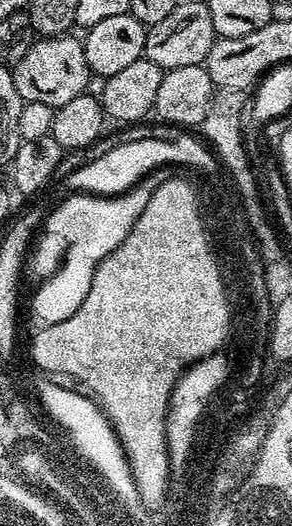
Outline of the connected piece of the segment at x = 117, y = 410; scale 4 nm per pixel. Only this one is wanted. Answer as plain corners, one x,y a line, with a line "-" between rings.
163,180
120,245
98,263
84,304
72,312
69,321
56,324
33,345
33,355
42,365
70,371
75,383
83,382
87,386
85,389
93,395
114,427
137,490
149,506
162,502
162,494
170,488
166,416
173,388
187,367
220,349
222,330
227,326
222,285
218,282
218,274
214,274
210,254
206,254
206,242
202,230
198,230
198,214
192,209
192,201
190,190
182,186
182,182

